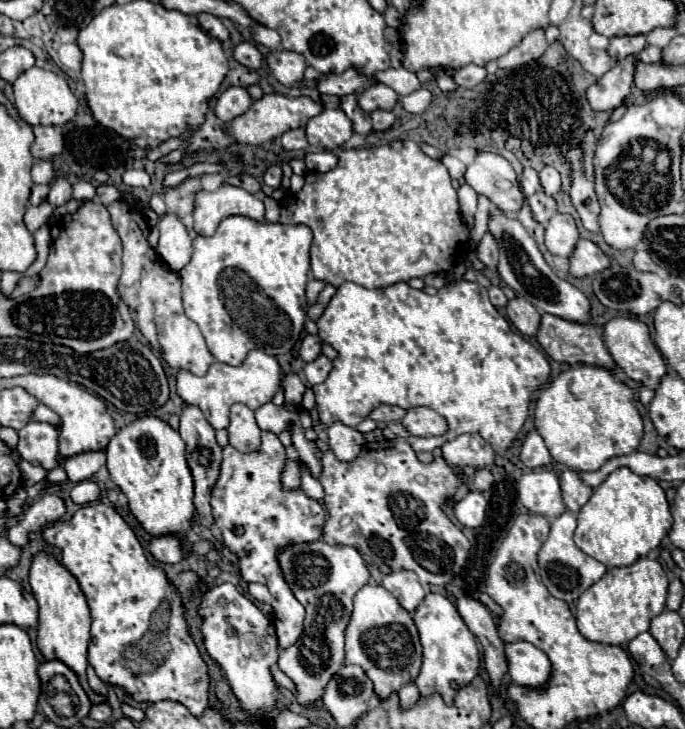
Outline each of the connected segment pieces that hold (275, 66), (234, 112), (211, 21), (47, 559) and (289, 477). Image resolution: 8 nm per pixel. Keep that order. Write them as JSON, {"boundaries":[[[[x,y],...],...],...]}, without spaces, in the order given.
{"boundaries":[[[[281,50],[281,52],[271,52],[267,56],[267,66],[283,86],[293,88],[293,86],[299,86],[303,82],[307,62],[297,52]]],[[[231,86],[227,88],[219,98],[217,98],[217,104],[215,104],[215,116],[223,122],[229,122],[233,120],[233,116],[241,116],[241,112],[245,112],[245,108],[249,108],[251,104],[251,96],[247,94],[245,88],[237,88],[237,86]]],[[[201,14],[197,18],[199,18],[199,24],[203,26],[203,30],[207,30],[211,36],[215,36],[221,42],[229,40],[229,30],[223,26],[221,20],[217,20],[215,16],[209,16],[209,14]]],[[[37,552],[33,556],[33,562],[31,562],[29,582],[31,582],[31,588],[33,588],[33,596],[39,604],[36,645],[41,648],[41,652],[47,660],[57,658],[57,660],[65,662],[79,676],[81,686],[89,695],[93,705],[103,702],[106,697],[96,694],[85,680],[85,670],[89,666],[89,662],[87,662],[87,644],[89,644],[91,616],[89,616],[85,594],[81,592],[81,586],[79,586],[77,578],[53,554]]],[[[287,460],[285,476],[283,476],[283,484],[285,484],[285,488],[299,488],[299,486],[301,486],[301,470],[299,470],[297,462]]]]}

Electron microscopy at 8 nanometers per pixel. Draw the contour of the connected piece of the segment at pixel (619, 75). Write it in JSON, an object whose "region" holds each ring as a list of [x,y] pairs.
{"region":[[[629,56],[629,60],[619,60],[617,66],[613,66],[593,86],[587,88],[587,100],[595,112],[615,110],[625,100],[633,84],[633,64],[635,62],[637,58],[633,56]]]}

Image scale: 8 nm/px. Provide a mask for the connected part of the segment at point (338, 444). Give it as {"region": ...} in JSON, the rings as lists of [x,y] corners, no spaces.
{"region":[[[335,422],[327,428],[329,434],[329,448],[341,462],[353,462],[363,446],[363,434],[355,428],[349,428],[341,422]]]}

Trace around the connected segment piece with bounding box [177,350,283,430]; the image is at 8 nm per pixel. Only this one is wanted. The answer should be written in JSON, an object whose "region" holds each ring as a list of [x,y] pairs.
{"region":[[[253,350],[247,354],[241,366],[229,366],[229,364],[215,362],[205,376],[195,376],[187,370],[181,370],[177,374],[177,394],[185,400],[185,404],[197,406],[205,414],[209,424],[215,430],[219,430],[219,428],[229,426],[227,412],[235,402],[241,402],[249,406],[251,410],[257,410],[259,406],[271,402],[277,390],[281,388],[281,376],[283,376],[281,366],[275,356],[269,356],[261,350]]]}

